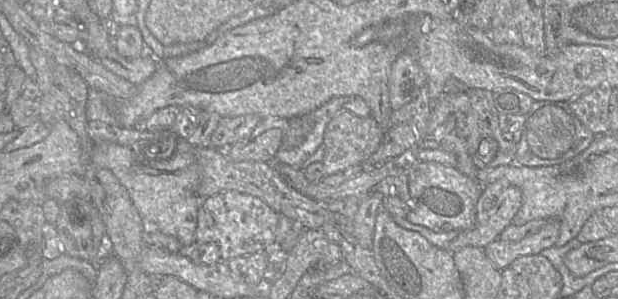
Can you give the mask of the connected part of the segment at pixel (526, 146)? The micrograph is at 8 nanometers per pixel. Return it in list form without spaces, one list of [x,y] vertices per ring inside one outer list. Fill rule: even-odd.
[[[534,101],[526,117],[515,164],[527,167],[553,166],[586,150],[597,137],[573,113],[568,102]]]

